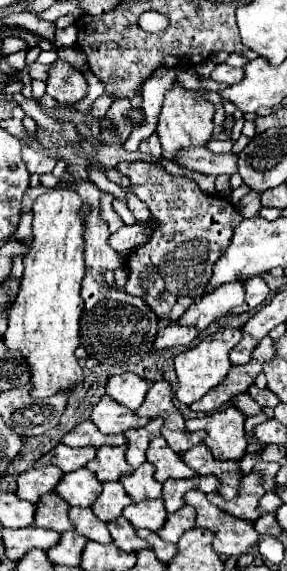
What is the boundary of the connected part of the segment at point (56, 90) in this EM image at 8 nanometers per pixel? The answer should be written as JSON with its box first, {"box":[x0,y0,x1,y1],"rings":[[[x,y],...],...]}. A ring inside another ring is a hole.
{"box":[46,59,88,105],"rings":[[[60,59],[50,67],[50,75],[46,83],[48,83],[46,93],[54,97],[58,103],[66,103],[66,105],[82,101],[88,93],[88,83],[84,75],[78,69],[74,69],[70,63]]]}

